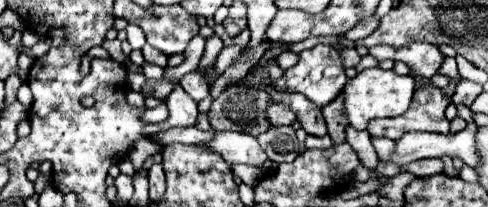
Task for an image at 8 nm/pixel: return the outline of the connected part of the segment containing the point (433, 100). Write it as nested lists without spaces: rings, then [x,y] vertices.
[[[435,86],[417,88],[409,110],[395,118],[379,118],[371,120],[369,134],[385,136],[391,140],[399,140],[407,132],[437,132],[447,134],[449,122],[445,118],[447,98]]]

